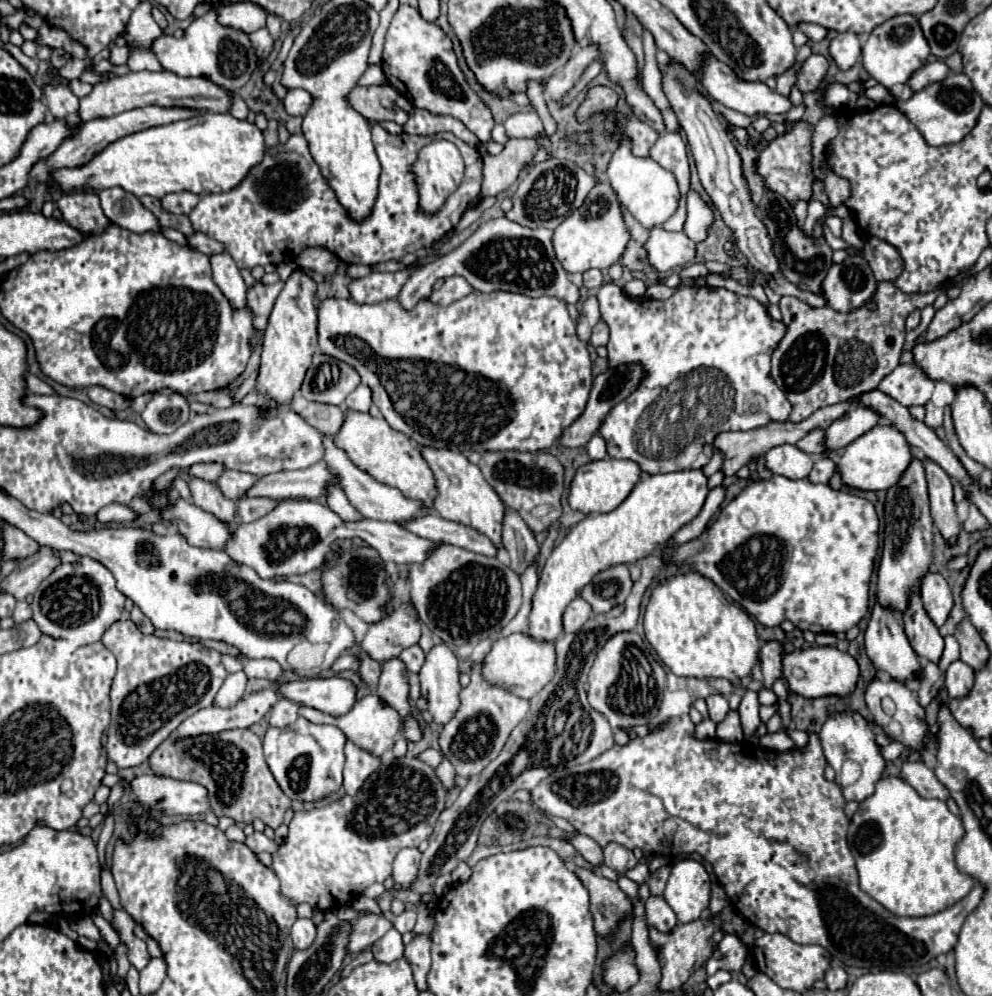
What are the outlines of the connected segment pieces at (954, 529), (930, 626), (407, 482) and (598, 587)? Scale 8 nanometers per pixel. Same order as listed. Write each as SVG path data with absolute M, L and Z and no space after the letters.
M927 462L927 484L929 484L929 500L931 500L931 514L935 526L939 528L943 540L953 546L961 532L961 522L957 518L955 502L953 502L953 484L947 472L933 462Z
M919 594L911 596L911 606L903 614L903 630L919 658L939 664L943 654L943 638L933 620L927 616Z
M345 410L345 420L339 432L333 436L333 442L337 448L343 448L345 454L351 458L353 464L363 464L363 472L373 476L377 482L395 486L405 496L415 500L425 500L425 504L433 504L433 496L437 494L433 484L433 472L429 472L429 466L425 460L421 460L419 448L403 434L393 430L387 420L373 418L371 414Z
M625 564L609 566L607 570L599 572L591 584L581 588L579 596L591 604L593 614L609 612L613 606L623 604L631 592L631 578Z

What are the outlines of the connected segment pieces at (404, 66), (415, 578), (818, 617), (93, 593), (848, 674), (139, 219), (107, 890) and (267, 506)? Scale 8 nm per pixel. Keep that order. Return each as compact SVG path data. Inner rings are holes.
M397 10L387 36L383 50L383 72L389 78L389 84L415 108L425 108L433 114L451 114L461 120L481 142L487 144L489 154L499 154L503 144L493 142L493 116L491 110L479 100L479 96L469 88L463 72L457 66L451 40L437 24L421 20L417 10Z
M437 544L425 562L407 570L411 600L419 618L445 644L465 644L493 638L517 614L521 606L519 576L497 558L473 554L451 544ZM423 600L429 600L423 604Z
M773 474L769 480L759 480L759 482L749 484L739 496L735 496L727 506L723 506L715 522L701 536L677 546L665 546L665 548L657 546L657 550L661 550L665 564L679 564L679 566L687 564L691 570L697 570L699 574L711 578L717 584L717 588L721 588L735 604L743 606L749 612L749 616L755 618L763 626L779 626L783 620L791 620L797 628L809 630L813 634L819 634L819 632L837 634L837 632L847 632L849 628L857 626L861 618L869 612L869 582L871 582L873 562L879 548L877 542L879 542L879 518L873 504L867 498L861 498L843 490L837 492L829 484L813 484L807 478L791 480L791 478Z
M79 558L75 564L61 564L37 588L31 608L39 630L53 638L69 638L77 646L97 642L103 632L121 618L125 596L115 588L113 574L93 558Z
M815 646L807 650L795 650L783 658L783 676L789 688L803 698L823 698L823 696L849 696L857 688L859 666L855 658L833 646Z
M111 188L101 192L101 208L105 216L127 228L131 232L159 232L157 218L129 192L121 192L121 188Z
M105 868L101 872L101 888L103 888L103 894L107 896L107 900L111 902L111 906L115 910L121 910L121 902L119 902L119 894L117 894L117 888L115 888L115 882L113 882L113 876L111 876L111 870Z
M243 498L237 504L237 512L241 512L243 522L253 522L265 514L269 514L277 502L273 498Z

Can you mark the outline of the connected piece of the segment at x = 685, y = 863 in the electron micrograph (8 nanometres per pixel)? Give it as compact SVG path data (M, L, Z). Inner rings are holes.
M681 860L673 864L663 898L681 924L697 920L703 910L709 908L709 896L711 878L703 864L695 860Z

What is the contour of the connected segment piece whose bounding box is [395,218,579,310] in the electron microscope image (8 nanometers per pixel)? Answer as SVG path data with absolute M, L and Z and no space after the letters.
M495 218L477 228L477 232L465 240L459 248L445 254L443 258L417 268L401 292L397 294L397 302L403 310L415 308L419 300L429 298L431 284L439 278L463 276L475 290L479 292L519 292L525 296L555 296L563 302L575 304L579 300L579 288L567 280L567 272L553 252L553 230L547 228L527 228L509 218Z

